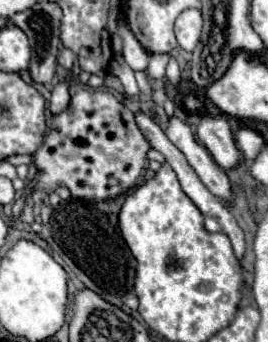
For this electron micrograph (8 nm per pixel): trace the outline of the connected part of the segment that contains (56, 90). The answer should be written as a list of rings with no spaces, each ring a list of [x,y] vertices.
[[[57,83],[51,91],[51,99],[49,99],[49,111],[53,113],[61,113],[61,109],[65,109],[65,105],[69,105],[69,85],[65,83]]]

